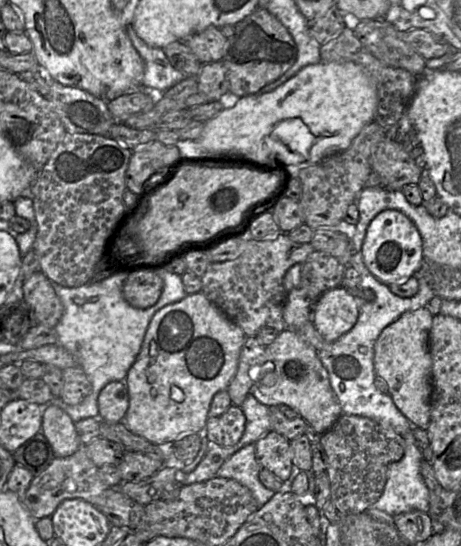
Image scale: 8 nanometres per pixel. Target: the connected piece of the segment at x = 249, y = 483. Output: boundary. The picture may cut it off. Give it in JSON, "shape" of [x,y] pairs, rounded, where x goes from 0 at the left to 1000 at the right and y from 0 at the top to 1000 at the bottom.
{"shape":[[[538,813],[497,837],[471,863],[469,872],[505,877],[536,892],[562,929],[577,923],[597,899],[577,894],[562,879],[568,855],[553,835],[553,813]]]}

